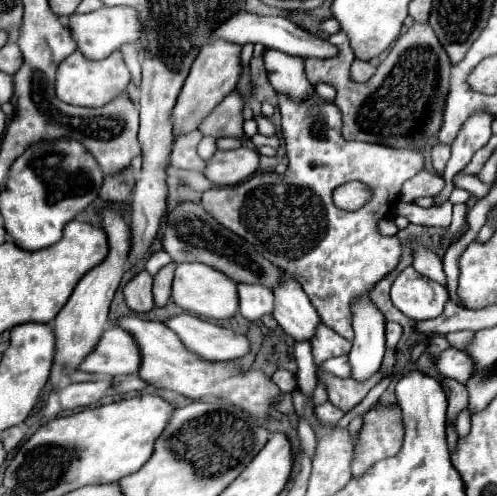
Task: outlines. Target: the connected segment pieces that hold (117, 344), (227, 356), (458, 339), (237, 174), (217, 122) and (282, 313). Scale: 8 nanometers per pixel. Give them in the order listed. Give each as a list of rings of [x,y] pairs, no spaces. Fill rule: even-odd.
[[[115,326],[105,330],[105,334],[101,336],[101,344],[97,344],[95,352],[85,358],[81,370],[117,378],[137,374],[139,366],[141,352],[135,338],[127,330]]]
[[[193,314],[175,316],[175,318],[167,320],[165,324],[167,324],[169,328],[173,328],[173,332],[177,332],[177,336],[181,336],[181,342],[183,342],[191,352],[197,352],[201,358],[211,360],[211,362],[217,362],[217,360],[237,360],[237,358],[243,358],[245,354],[249,354],[249,350],[251,350],[251,344],[249,344],[249,340],[247,340],[247,336],[237,334],[237,332],[233,332],[231,328],[213,324],[213,322],[209,322],[209,320],[201,320],[201,318],[193,316]]]
[[[455,332],[455,334],[447,334],[445,338],[451,342],[451,346],[455,346],[457,350],[465,350],[469,348],[469,342],[473,340],[475,332]]]
[[[237,148],[237,150],[217,150],[211,160],[207,160],[205,176],[215,186],[233,186],[249,178],[259,168],[257,150]]]
[[[233,90],[229,96],[221,100],[213,108],[209,116],[205,116],[199,124],[199,132],[203,136],[243,136],[243,96],[239,90]]]
[[[285,280],[281,288],[273,288],[275,294],[275,320],[279,326],[295,340],[309,342],[315,336],[315,328],[321,324],[321,318],[303,288],[295,280]]]

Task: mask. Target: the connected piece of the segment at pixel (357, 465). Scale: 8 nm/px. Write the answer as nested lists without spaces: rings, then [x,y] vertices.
[[[375,404],[363,416],[363,428],[351,462],[353,478],[359,478],[375,462],[395,456],[403,444],[403,420],[397,404]]]

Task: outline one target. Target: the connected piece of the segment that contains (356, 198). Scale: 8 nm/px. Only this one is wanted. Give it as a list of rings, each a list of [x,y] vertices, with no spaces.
[[[363,182],[343,184],[333,194],[335,206],[341,210],[359,210],[369,198],[371,198],[371,190]]]

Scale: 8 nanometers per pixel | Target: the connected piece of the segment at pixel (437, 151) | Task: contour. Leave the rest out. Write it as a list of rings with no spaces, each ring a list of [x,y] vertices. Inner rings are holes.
[[[437,142],[433,148],[431,148],[431,158],[433,158],[433,168],[439,176],[443,176],[443,170],[447,166],[447,160],[451,156],[451,148],[449,144],[443,144],[443,142]]]

